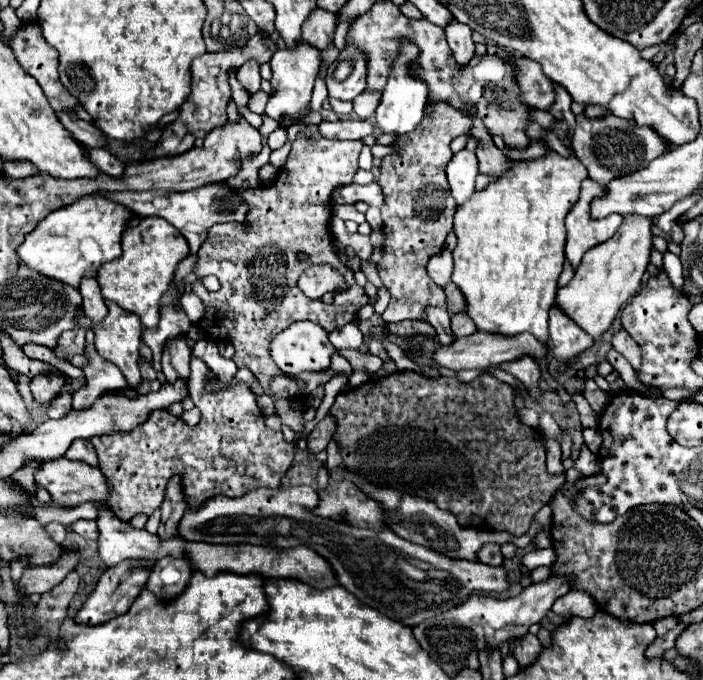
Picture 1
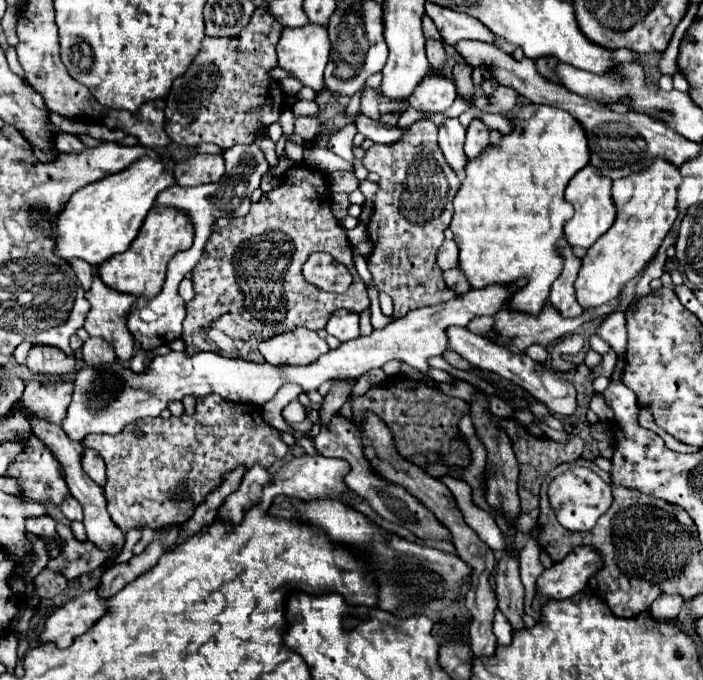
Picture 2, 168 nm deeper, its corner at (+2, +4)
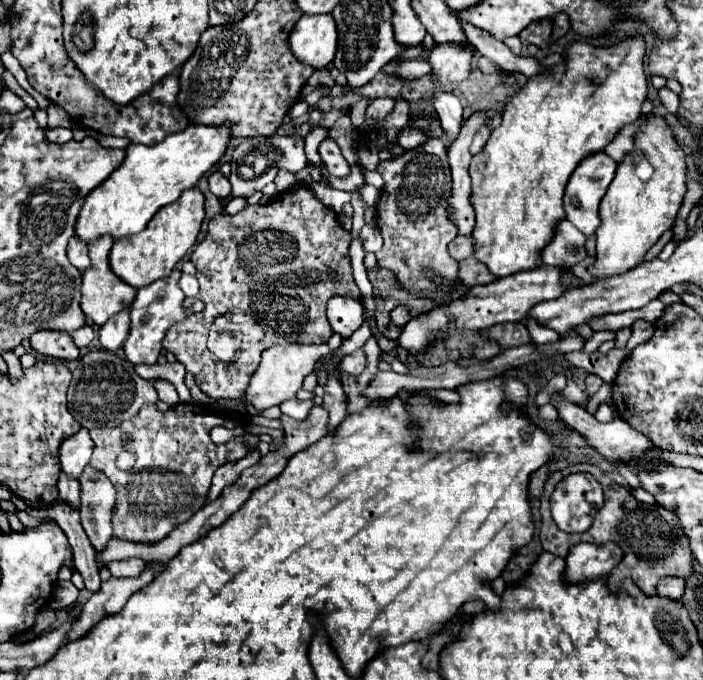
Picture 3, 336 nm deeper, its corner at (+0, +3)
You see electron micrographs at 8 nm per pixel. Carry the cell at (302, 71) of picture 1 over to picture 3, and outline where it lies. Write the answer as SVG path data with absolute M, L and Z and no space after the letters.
M303 15L289 35L293 55L311 67L327 67L335 59L337 29L331 15Z

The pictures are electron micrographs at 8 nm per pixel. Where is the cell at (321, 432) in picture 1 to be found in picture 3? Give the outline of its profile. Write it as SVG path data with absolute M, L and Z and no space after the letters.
M363 349L343 357L343 361L341 361L341 369L347 373L353 373L353 375L359 375L365 369L365 365L367 365L367 357L365 357Z

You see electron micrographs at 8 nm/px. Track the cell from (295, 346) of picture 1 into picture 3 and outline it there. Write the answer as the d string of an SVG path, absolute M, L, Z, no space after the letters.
M275 345L269 347L263 357L261 357L261 365L257 367L255 375L251 377L251 383L247 385L247 393L241 399L241 405L237 407L237 415L239 417L247 417L251 419L251 413L245 409L245 405L255 407L259 413L273 407L273 405L281 405L285 399L293 399L297 395L297 391L303 385L303 379L307 375L313 373L315 363L325 357L327 353L331 353L329 345Z

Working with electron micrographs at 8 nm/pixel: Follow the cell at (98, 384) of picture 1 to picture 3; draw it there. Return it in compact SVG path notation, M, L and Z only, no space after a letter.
M131 305L119 313L115 313L101 329L99 329L99 341L105 351L119 351L123 347L123 341L127 339L127 329L131 327L131 317L129 317Z

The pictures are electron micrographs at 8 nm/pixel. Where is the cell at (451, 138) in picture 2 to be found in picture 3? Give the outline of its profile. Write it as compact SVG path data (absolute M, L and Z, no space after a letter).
M435 89L433 91L433 107L439 115L441 127L447 131L447 135L451 139L455 139L459 135L459 127L461 127L461 119L463 119L461 101L453 93L447 93L443 89Z

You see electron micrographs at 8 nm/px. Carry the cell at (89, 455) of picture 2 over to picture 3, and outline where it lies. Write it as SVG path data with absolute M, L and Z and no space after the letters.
M85 467L81 481L81 525L89 537L89 543L103 551L113 537L111 513L115 507L115 487L103 473L93 467Z

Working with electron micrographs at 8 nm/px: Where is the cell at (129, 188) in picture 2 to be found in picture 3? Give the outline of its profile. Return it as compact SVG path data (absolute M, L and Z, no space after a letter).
M189 125L187 129L165 137L159 145L127 145L123 165L85 197L75 233L85 243L91 243L105 233L111 233L113 239L121 239L143 231L161 207L177 201L185 189L195 187L199 179L221 161L229 139L229 125Z

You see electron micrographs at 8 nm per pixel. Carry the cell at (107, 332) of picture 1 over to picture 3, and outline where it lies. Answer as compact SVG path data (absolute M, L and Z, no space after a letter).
M103 237L99 241L93 241L89 245L91 265L83 273L81 309L97 325L103 325L109 317L113 317L115 313L119 313L121 309L125 309L127 305L131 305L133 299L135 299L135 293L137 293L137 289L131 289L131 285L123 285L123 281L119 281L119 277L115 277L111 273L111 267L109 267L109 249L111 249L111 245L113 245L111 237Z

